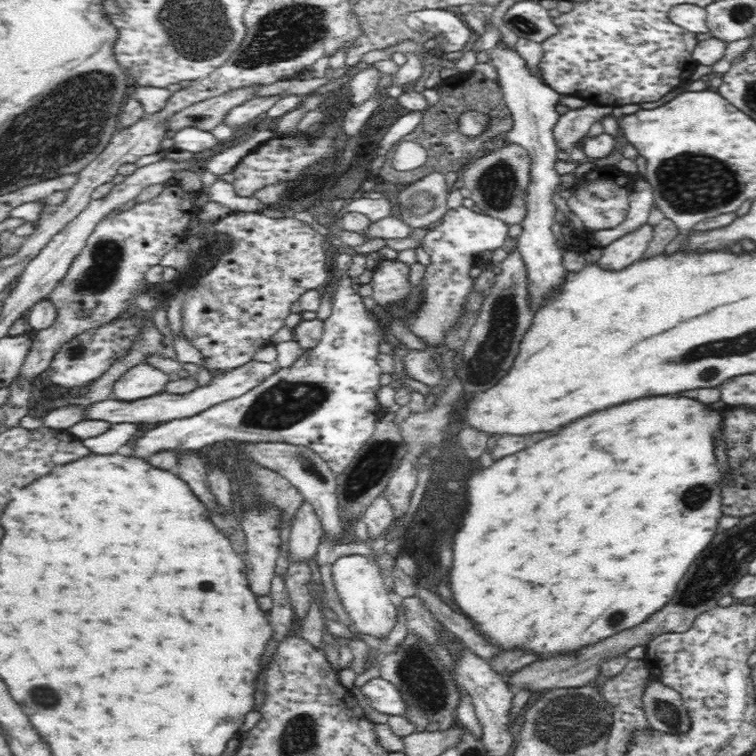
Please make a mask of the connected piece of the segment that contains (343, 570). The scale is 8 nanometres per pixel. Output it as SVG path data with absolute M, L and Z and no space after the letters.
M352 554L338 558L331 564L332 580L340 596L346 614L354 622L355 629L362 635L372 636L374 639L386 639L400 622L395 599L384 589L380 572L364 556Z

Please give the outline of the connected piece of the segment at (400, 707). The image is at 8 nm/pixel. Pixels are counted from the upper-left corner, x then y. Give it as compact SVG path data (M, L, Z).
M382 677L370 680L362 687L372 708L390 716L405 716L408 713L408 701L396 684Z

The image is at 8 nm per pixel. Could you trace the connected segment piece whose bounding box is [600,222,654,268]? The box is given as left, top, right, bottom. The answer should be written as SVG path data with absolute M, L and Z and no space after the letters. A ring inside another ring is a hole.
M644 222L638 228L627 230L618 238L610 241L610 244L602 246L602 266L612 266L612 268L620 268L626 266L628 262L636 260L638 256L642 256L648 248L648 244L652 242L654 236L654 226Z

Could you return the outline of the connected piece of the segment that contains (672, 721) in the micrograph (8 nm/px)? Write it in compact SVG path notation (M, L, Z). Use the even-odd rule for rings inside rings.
M651 682L643 696L645 715L660 734L682 736L691 732L692 723L680 695L659 682Z

